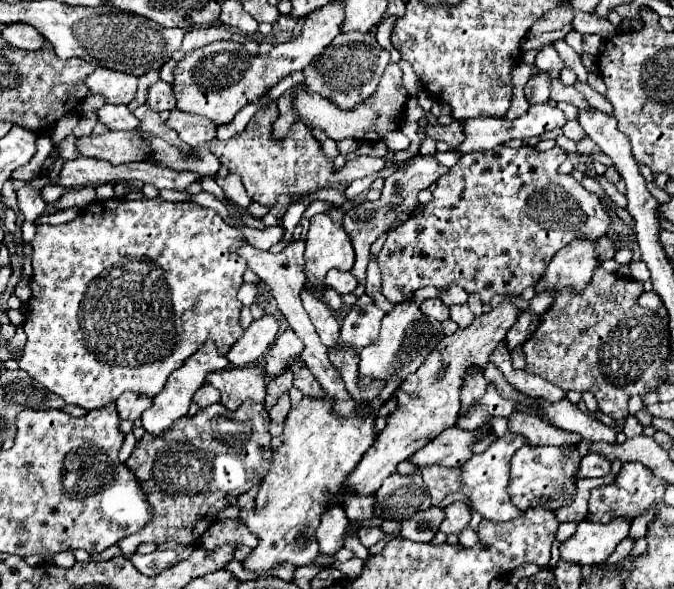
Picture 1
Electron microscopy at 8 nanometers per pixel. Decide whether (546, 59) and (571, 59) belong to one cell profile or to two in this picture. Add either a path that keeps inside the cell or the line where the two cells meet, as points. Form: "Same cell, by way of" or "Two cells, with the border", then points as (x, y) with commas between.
Two cells, with the border (553, 44), (553, 46), (556, 48), (556, 51), (560, 54), (561, 60), (564, 62), (565, 67)

